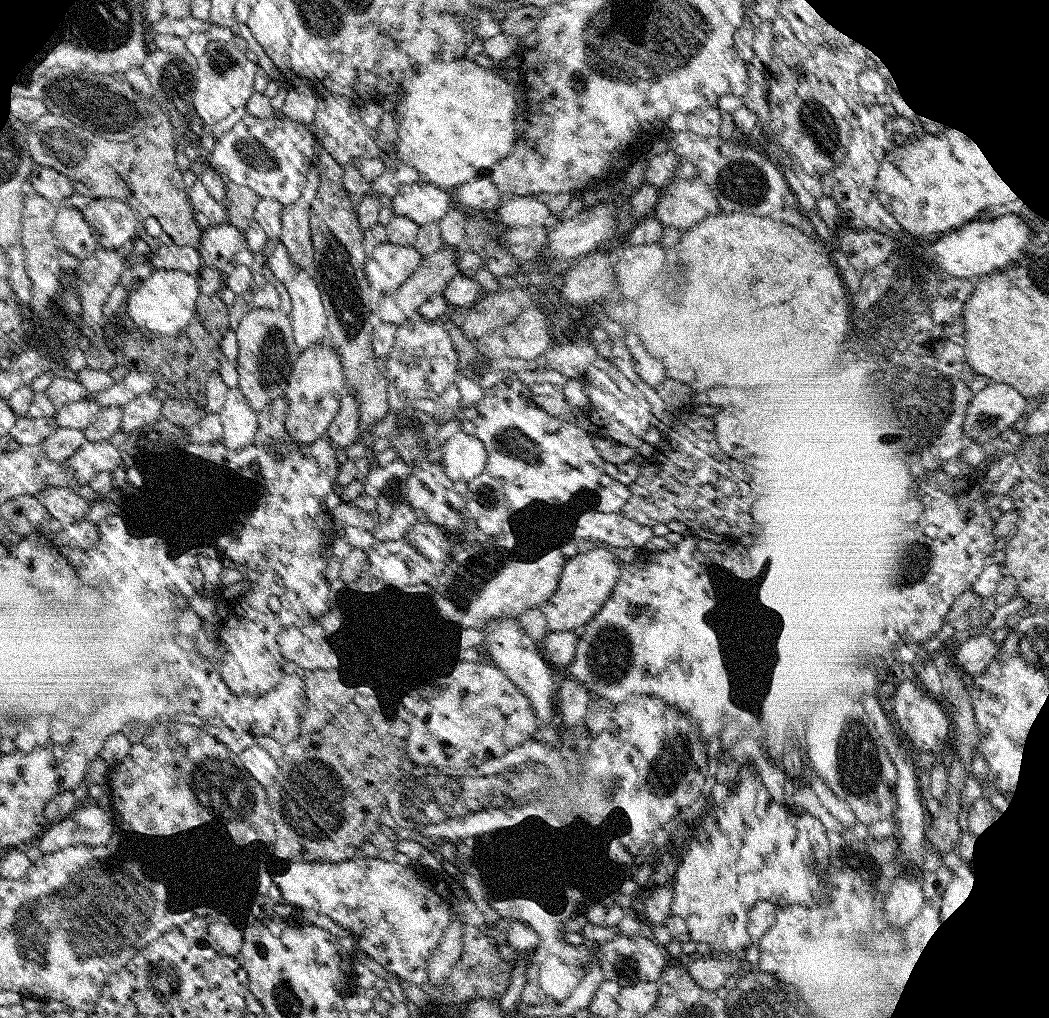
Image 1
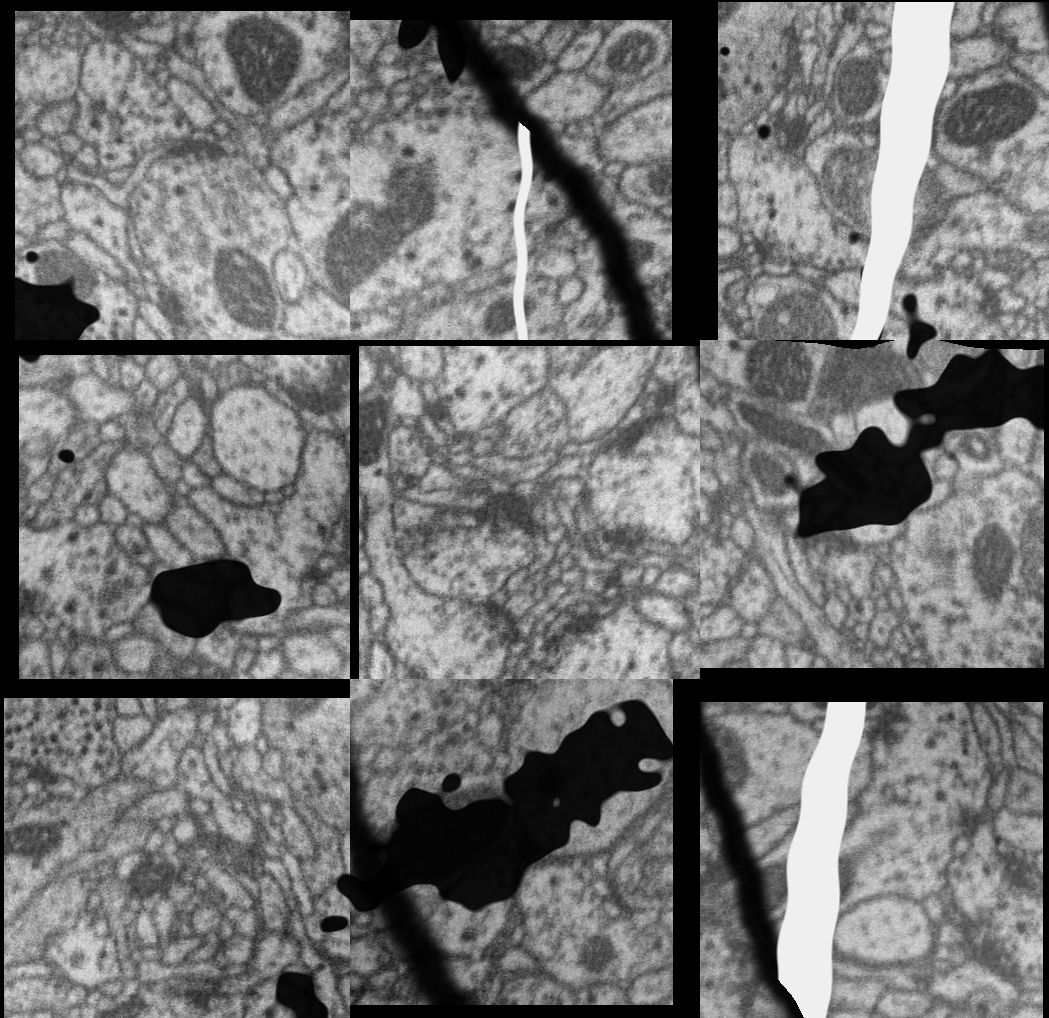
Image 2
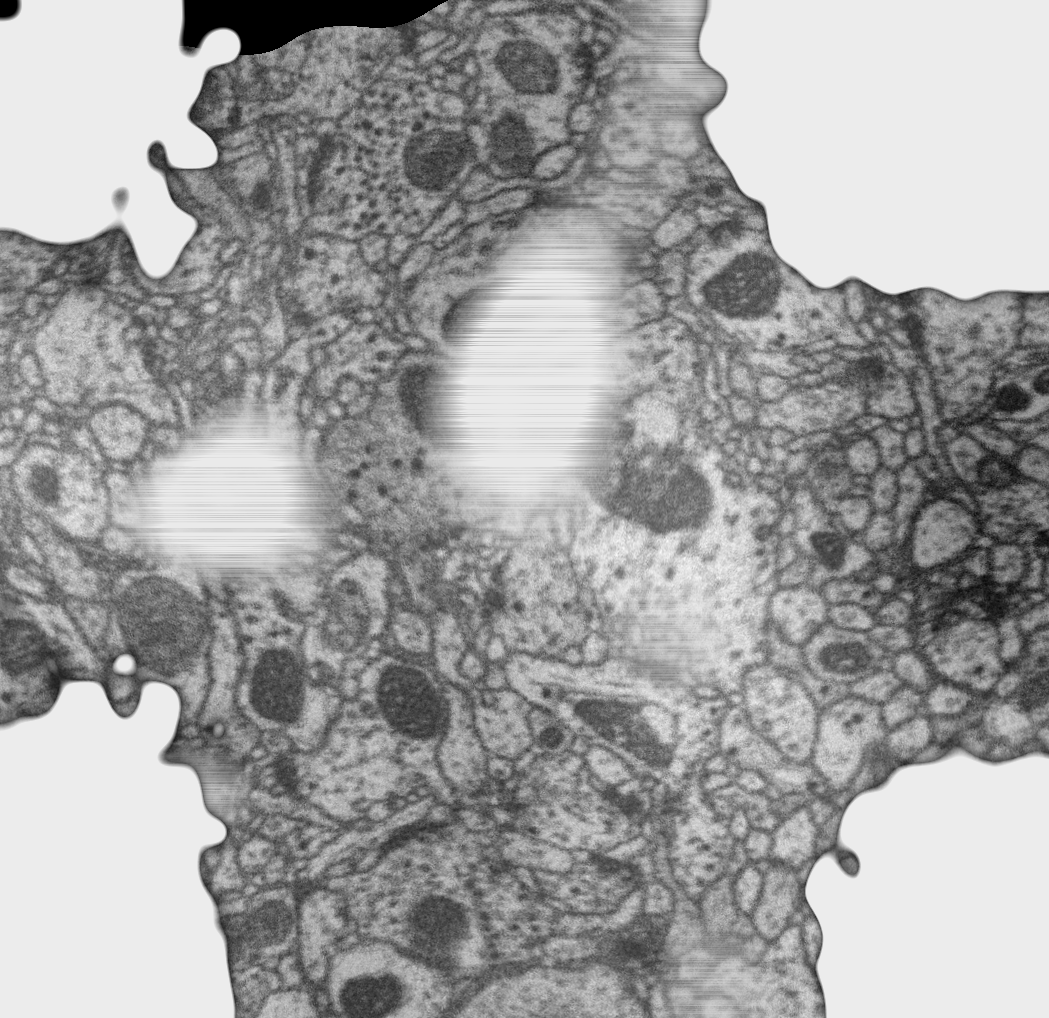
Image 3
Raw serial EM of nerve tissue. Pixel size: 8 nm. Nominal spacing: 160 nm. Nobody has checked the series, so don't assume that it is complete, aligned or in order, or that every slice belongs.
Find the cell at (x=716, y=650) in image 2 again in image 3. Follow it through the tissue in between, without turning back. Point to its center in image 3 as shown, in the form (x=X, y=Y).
(x=880, y=686)

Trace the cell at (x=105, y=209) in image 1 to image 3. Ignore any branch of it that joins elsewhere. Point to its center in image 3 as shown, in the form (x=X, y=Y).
(x=1007, y=560)

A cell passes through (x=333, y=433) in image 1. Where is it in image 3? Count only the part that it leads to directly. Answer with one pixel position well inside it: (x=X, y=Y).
(x=740, y=745)

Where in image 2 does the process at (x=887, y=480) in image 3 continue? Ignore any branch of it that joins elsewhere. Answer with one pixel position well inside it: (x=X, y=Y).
(x=854, y=994)

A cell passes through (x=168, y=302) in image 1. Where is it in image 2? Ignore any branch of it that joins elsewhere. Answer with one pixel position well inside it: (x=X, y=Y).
(x=883, y=929)

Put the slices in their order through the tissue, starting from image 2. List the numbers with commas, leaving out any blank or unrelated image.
2, 3, 1

